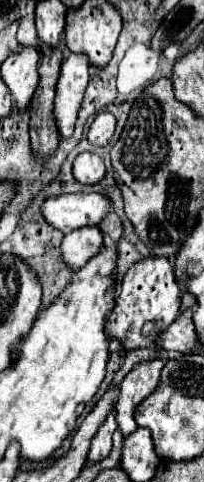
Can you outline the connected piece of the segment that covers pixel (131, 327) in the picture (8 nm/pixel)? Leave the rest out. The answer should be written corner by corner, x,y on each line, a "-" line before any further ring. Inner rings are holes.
150,258
134,264
120,288
120,296
116,298
116,308
108,316
108,338
118,340
126,352
138,350
138,348
148,348
154,344
158,334
166,330
178,316
180,308
180,288
174,282
174,276
170,274
170,268
162,266
160,258

